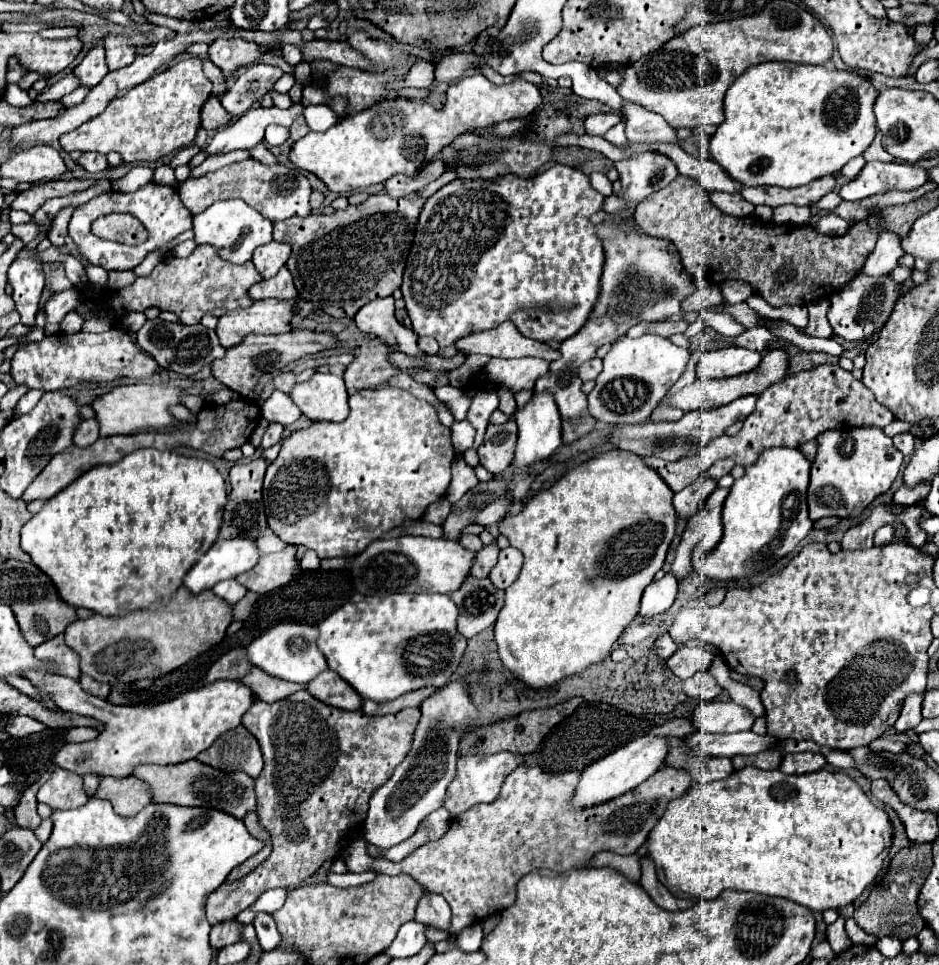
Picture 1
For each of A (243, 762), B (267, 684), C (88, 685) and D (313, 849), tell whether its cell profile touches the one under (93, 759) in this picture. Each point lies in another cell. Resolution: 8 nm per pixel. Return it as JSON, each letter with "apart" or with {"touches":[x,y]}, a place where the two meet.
{"A":{"touches":[216,738]},"B":{"touches":[249,688]},"C":{"touches":[88,692]},"D":{"touches":[247,711]}}

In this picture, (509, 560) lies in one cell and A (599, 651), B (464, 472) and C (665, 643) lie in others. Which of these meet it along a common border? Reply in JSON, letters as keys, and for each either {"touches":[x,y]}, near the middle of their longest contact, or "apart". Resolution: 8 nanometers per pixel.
{"A":{"touches":[521,565]},"B":"apart","C":"apart"}

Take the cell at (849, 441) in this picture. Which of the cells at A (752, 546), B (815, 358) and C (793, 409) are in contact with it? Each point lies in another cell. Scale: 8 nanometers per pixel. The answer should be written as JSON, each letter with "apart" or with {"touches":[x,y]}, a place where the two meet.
{"A":{"touches":[806,492]},"B":"apart","C":{"touches":[849,428]}}

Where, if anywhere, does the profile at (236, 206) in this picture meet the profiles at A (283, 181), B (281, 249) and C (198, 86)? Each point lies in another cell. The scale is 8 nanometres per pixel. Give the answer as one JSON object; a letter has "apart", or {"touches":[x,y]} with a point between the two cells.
{"A":{"touches":[244,201]},"B":{"touches":[259,246]},"C":"apart"}

